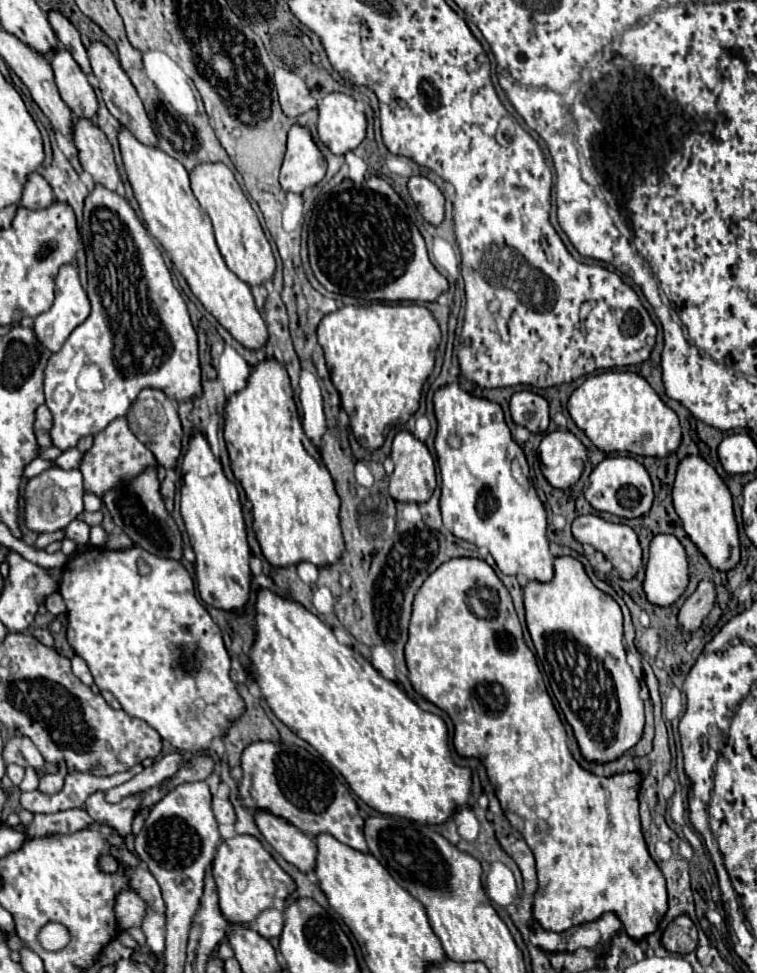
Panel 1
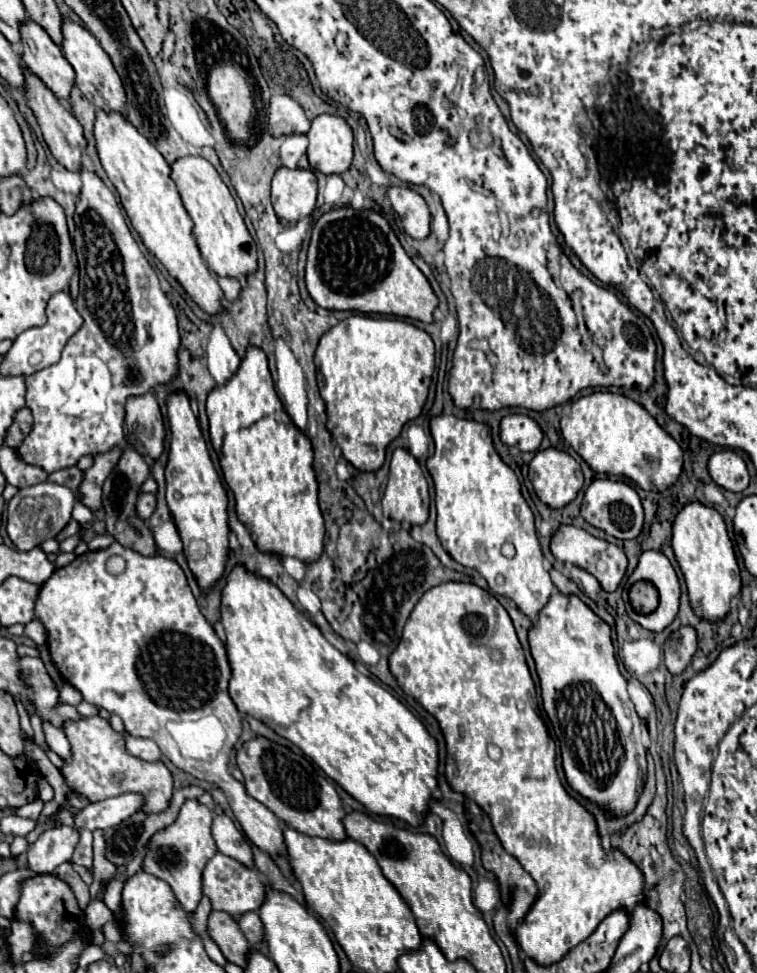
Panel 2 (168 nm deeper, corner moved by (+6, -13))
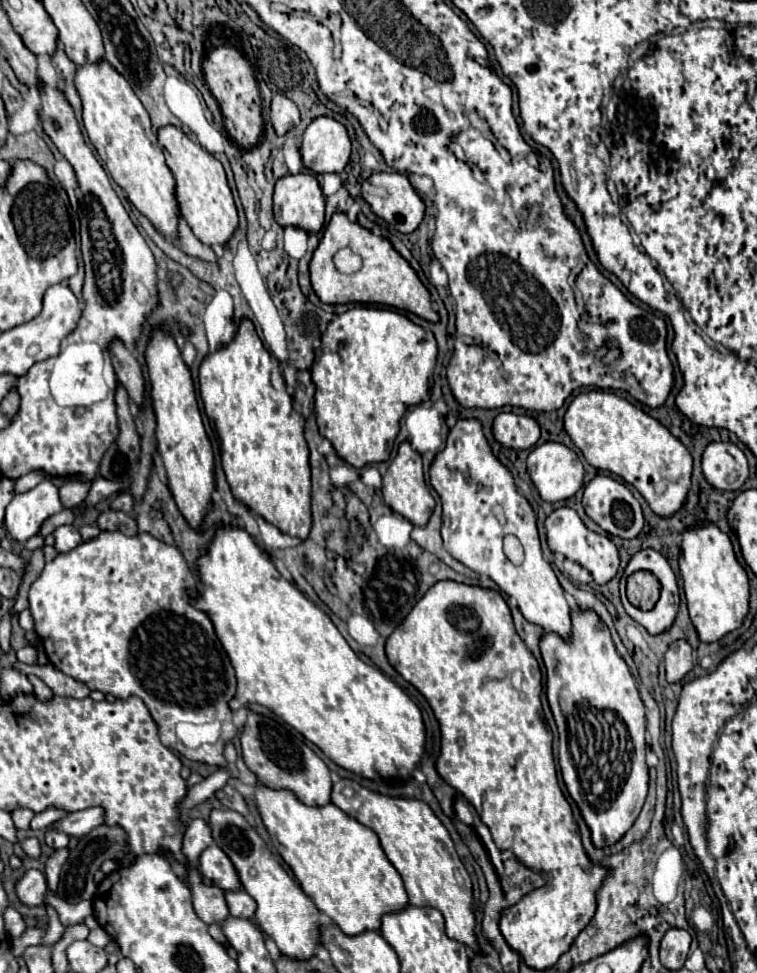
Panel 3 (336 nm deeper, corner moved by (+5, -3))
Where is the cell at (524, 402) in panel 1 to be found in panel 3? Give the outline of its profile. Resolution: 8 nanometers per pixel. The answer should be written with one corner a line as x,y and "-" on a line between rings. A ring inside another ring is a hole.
499,413
493,423
493,437
503,447
531,449
539,439
539,425
527,415

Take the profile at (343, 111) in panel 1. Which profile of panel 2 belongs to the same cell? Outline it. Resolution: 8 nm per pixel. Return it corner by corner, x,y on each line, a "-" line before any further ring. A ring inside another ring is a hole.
330,113
318,115
306,137
310,141
308,161
314,171
322,171
324,175
348,171
352,163
354,135
344,117

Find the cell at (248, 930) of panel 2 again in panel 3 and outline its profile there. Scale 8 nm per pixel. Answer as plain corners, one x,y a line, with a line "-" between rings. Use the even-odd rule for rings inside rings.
225,891
225,901
229,907
229,913
233,917
243,917
243,919
251,919
255,915
255,901
243,891

